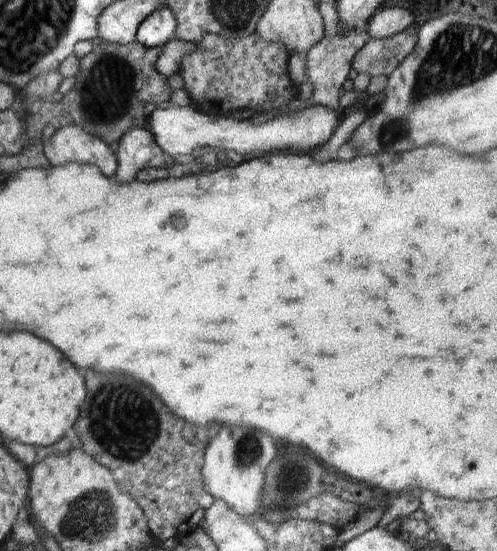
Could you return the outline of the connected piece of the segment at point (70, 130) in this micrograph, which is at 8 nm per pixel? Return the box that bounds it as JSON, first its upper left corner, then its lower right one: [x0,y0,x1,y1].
[41,125,118,176]

